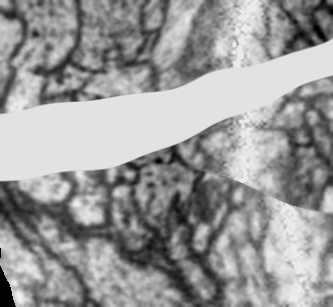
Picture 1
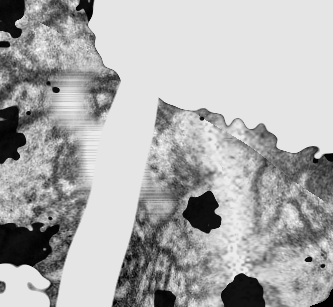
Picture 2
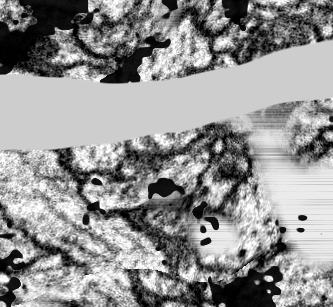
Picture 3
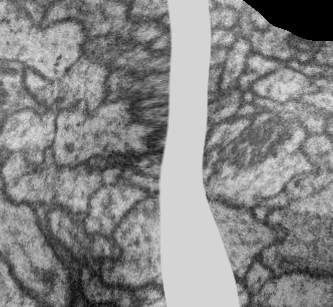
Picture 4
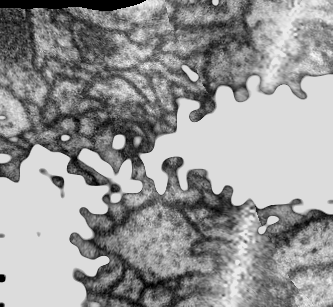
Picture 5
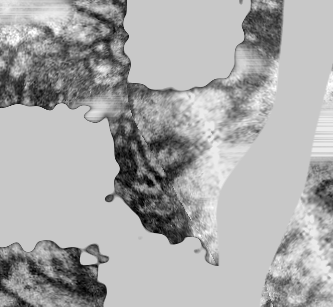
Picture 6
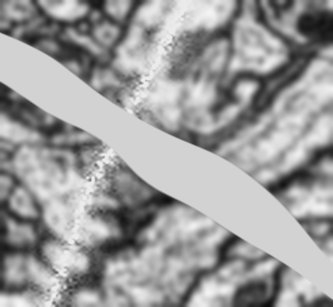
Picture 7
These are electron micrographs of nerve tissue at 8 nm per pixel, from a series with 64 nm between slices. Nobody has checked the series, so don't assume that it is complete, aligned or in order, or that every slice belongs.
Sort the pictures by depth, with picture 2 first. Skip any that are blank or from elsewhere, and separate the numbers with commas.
2, 7, 1, 6, 3, 4, 5

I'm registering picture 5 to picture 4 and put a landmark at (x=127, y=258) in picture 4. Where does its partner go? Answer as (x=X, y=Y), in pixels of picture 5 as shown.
(x=179, y=250)

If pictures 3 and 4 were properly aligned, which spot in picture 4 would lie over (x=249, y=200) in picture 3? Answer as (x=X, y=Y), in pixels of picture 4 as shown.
(x=145, y=230)

